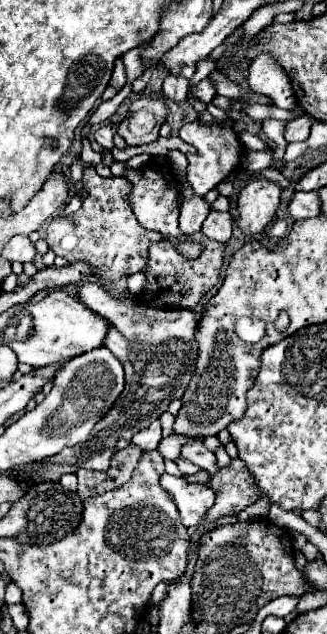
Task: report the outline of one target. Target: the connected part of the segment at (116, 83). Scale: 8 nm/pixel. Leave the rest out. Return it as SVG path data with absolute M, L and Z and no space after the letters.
M116 59L112 79L110 79L110 83L108 83L108 87L106 87L104 95L102 95L102 99L104 99L104 101L112 99L112 97L114 97L114 95L124 87L124 85L126 85L126 71L124 71L124 63L122 63L122 59Z

